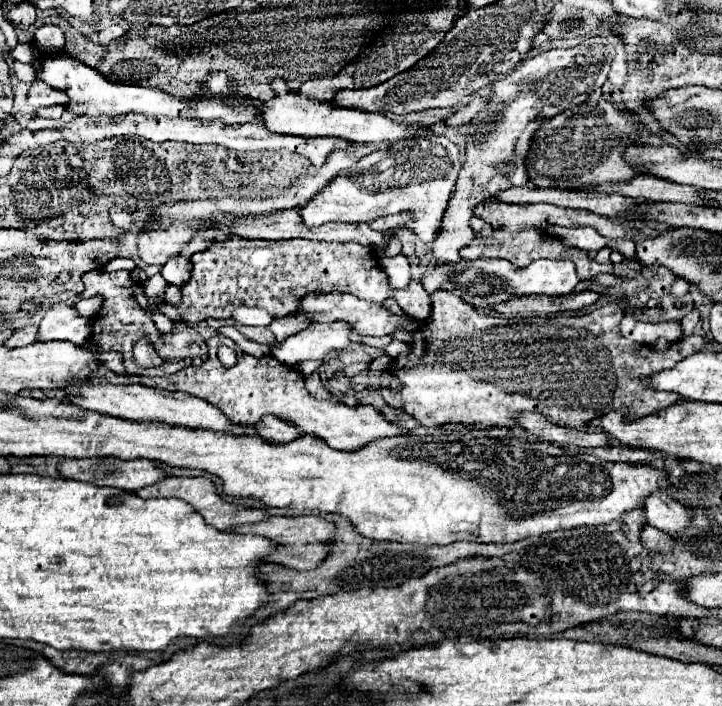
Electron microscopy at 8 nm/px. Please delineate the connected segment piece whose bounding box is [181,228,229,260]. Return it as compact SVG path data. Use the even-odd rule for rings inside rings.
M209 228L209 230L203 230L203 232L199 232L197 236L193 236L191 238L191 242L181 250L181 256L183 258L191 258L193 254L197 254L197 252L201 252L201 250L205 250L211 242L217 242L217 240L225 240L225 238L229 238L223 230L219 230L219 228Z

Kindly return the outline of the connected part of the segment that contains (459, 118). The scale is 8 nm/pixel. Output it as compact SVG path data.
M475 98L471 104L459 108L455 114L451 114L451 116L445 120L445 124L449 124L449 126L461 126L461 124L467 124L467 122L469 122L469 120L471 120L485 104L487 104L487 98Z

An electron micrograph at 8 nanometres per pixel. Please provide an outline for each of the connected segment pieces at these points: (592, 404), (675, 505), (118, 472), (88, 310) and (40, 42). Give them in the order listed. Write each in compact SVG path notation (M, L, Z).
M435 290L431 302L433 324L423 326L417 332L409 356L401 356L393 362L393 374L397 374L403 384L401 392L389 392L391 368L385 372L381 382L385 402L415 416L423 426L441 426L451 422L465 426L479 424L513 428L517 426L517 416L521 412L539 412L553 424L577 430L587 430L597 416L605 416L615 410L625 412L627 420L637 420L681 400L677 392L659 392L649 388L647 378L655 372L673 368L679 360L699 352L705 344L705 338L697 334L683 336L667 350L631 342L619 330L619 322L625 312L617 304L605 304L583 316L493 318L481 316L473 306L453 296L449 290Z
M657 492L645 500L647 522L673 538L681 538L685 528L691 526L693 518L689 516L689 508L683 506L677 498L671 498L669 492Z
M63 458L59 464L59 472L65 478L75 478L81 482L91 482L97 486L111 486L111 488L119 488L119 490L139 490L151 484L157 484L159 480L163 480L167 474L165 470L147 458L137 458L137 460L121 460L121 458Z
M93 296L93 298L89 298L89 300L79 300L73 308L75 308L81 316L89 316L89 318L93 318L99 306L101 306L101 298L99 298L99 296Z
M41 26L35 32L35 46L41 52L51 52L51 50L61 50L65 44L65 36L59 26Z

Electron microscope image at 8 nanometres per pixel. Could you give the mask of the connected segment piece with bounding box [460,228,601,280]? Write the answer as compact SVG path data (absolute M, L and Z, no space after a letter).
M497 228L493 230L493 234L489 238L483 238L483 240L475 240L473 245L467 245L460 250L460 256L463 259L473 260L483 256L483 258L505 258L509 262L513 262L515 266L527 266L531 260L537 260L537 258L551 258L551 260L573 260L575 266L577 266L577 272L579 276L585 280L585 278L593 278L597 274L601 274L601 264L597 264L595 260L589 260L587 252L585 250L579 250L579 248L571 248L571 246L565 246L561 244L559 240L551 238L549 234L545 234L543 230L521 230L521 232L509 232L505 228Z

